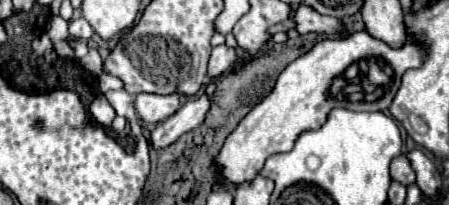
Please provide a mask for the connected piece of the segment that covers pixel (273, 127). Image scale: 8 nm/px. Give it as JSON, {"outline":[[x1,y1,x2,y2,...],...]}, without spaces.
{"outline":[[366,31,316,43,306,55,292,61,280,73,272,93,266,95,228,135,216,157,216,165,222,167,220,179,228,185,240,185,254,179,270,155,290,151,298,135,322,127,334,107,352,111,386,111,398,91,404,71,420,67,424,59,424,47,414,43,410,37,400,49,388,47]]}

